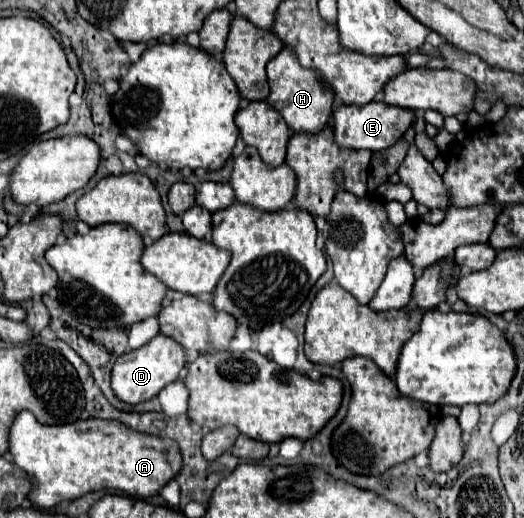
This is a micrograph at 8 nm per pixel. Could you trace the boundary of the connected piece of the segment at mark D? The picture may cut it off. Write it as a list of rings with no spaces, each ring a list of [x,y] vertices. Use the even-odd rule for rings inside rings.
[[[158,334],[148,344],[144,344],[142,348],[132,350],[128,354],[122,354],[116,360],[114,370],[112,370],[112,390],[126,404],[146,402],[146,400],[154,398],[164,386],[178,380],[184,366],[186,366],[184,348],[180,344],[176,344],[172,338]]]

